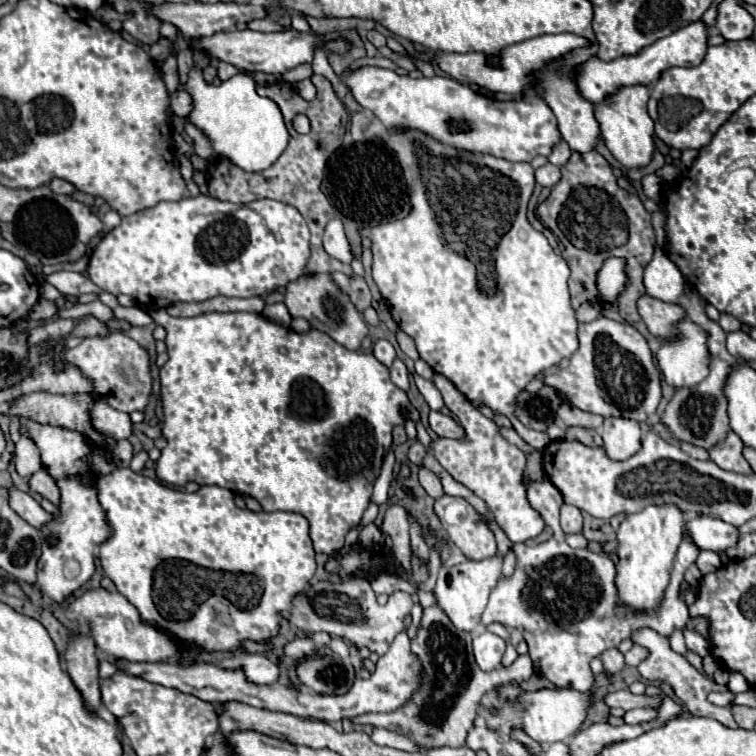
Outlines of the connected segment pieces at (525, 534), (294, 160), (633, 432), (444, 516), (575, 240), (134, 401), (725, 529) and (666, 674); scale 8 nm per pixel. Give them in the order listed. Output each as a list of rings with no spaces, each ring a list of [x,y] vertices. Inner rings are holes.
[[[435,375],[433,383],[441,391],[445,405],[453,411],[453,415],[457,415],[459,423],[465,427],[467,433],[465,441],[445,439],[445,443],[433,443],[435,459],[443,465],[445,471],[451,471],[455,481],[473,489],[473,493],[487,503],[497,525],[503,529],[503,533],[509,537],[511,543],[523,543],[531,537],[537,537],[543,531],[545,521],[527,501],[529,481],[523,475],[525,453],[519,447],[507,443],[499,435],[499,427],[491,419],[481,415],[475,409],[475,405],[447,377]]]
[[[313,75],[311,81],[317,87],[315,101],[301,99],[297,89],[287,83],[257,85],[257,93],[271,97],[283,111],[285,123],[291,131],[291,141],[289,141],[285,153],[277,159],[277,163],[273,163],[269,169],[265,169],[261,173],[245,173],[243,169],[237,169],[233,163],[229,163],[225,159],[215,161],[213,165],[209,165],[209,195],[219,201],[231,201],[231,203],[251,203],[251,201],[259,201],[259,199],[275,199],[275,201],[293,205],[303,215],[303,219],[307,221],[307,225],[311,229],[311,257],[309,257],[305,271],[307,273],[331,273],[331,271],[345,271],[345,265],[341,261],[333,259],[331,255],[327,255],[323,249],[323,243],[321,243],[323,229],[325,229],[327,221],[331,217],[335,217],[335,207],[321,193],[319,187],[321,187],[321,179],[323,179],[323,171],[325,171],[325,163],[327,163],[329,155],[337,147],[341,147],[345,129],[349,123],[349,115],[345,111],[345,105],[337,99],[331,83],[325,77]],[[299,113],[307,115],[311,121],[311,133],[307,133],[307,135],[299,135],[293,129],[293,119]]]
[[[607,417],[599,427],[603,437],[603,447],[615,461],[629,459],[637,449],[641,449],[641,429],[639,423],[625,417]]]
[[[439,497],[435,501],[435,513],[439,515],[449,539],[467,559],[481,561],[497,553],[495,535],[487,525],[481,525],[479,513],[463,497]]]
[[[597,151],[583,155],[571,153],[571,159],[561,167],[561,173],[561,181],[537,207],[537,217],[563,243],[561,255],[571,269],[569,291],[573,309],[577,309],[581,303],[603,303],[597,291],[597,271],[609,257],[621,257],[625,259],[627,283],[617,295],[619,315],[627,323],[637,323],[641,317],[637,315],[635,303],[645,293],[643,271],[655,249],[651,213],[643,207],[639,197],[629,197],[629,193],[617,185],[611,165]]]
[[[109,333],[107,337],[85,337],[81,345],[65,351],[61,355],[63,363],[69,363],[83,371],[93,383],[93,399],[101,399],[117,411],[143,411],[151,395],[151,375],[149,375],[149,355],[147,351],[123,333]]]
[[[695,517],[687,521],[687,533],[693,537],[699,549],[709,551],[725,551],[729,547],[735,547],[739,541],[739,529],[713,517]]]
[[[643,627],[643,629],[633,631],[629,639],[631,639],[633,643],[637,643],[637,645],[643,645],[643,647],[649,651],[649,657],[647,657],[645,661],[641,661],[639,667],[637,667],[639,673],[641,673],[647,681],[665,681],[665,683],[669,683],[669,685],[675,689],[675,695],[683,701],[683,705],[687,707],[687,711],[689,711],[691,715],[717,719],[719,723],[723,723],[723,725],[727,725],[727,727],[737,727],[737,723],[735,723],[735,719],[733,719],[733,715],[731,715],[731,711],[729,711],[727,707],[717,707],[717,705],[713,705],[713,703],[709,703],[709,701],[705,699],[707,693],[711,693],[711,691],[725,691],[725,685],[719,685],[719,683],[715,683],[713,679],[709,679],[709,677],[705,677],[703,673],[699,673],[681,653],[677,653],[677,651],[673,651],[673,649],[669,647],[669,639],[667,639],[667,637],[659,635],[657,631],[653,631],[653,629],[649,629],[649,627]]]

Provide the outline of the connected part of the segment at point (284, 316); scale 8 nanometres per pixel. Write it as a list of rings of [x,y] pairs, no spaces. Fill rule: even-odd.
[[[283,303],[265,305],[265,309],[263,309],[263,317],[269,319],[269,321],[279,323],[279,325],[283,325],[283,327],[289,327],[289,323],[291,323],[291,315],[289,315],[289,311],[287,311],[287,307],[285,307]]]

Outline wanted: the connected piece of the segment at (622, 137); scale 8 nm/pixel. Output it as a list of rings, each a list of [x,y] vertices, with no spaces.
[[[635,85],[635,87],[623,87],[617,95],[611,95],[601,105],[595,105],[595,117],[601,125],[601,137],[613,157],[627,169],[639,169],[647,167],[653,159],[653,119],[647,113],[647,87]]]

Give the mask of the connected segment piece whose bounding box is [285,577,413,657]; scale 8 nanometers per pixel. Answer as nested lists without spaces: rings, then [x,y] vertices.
[[[353,577],[349,581],[319,581],[315,585],[307,585],[301,593],[297,593],[291,601],[291,607],[285,611],[291,625],[299,627],[305,633],[327,631],[331,637],[347,639],[355,643],[359,649],[369,647],[379,657],[387,653],[393,637],[403,629],[403,619],[411,611],[413,601],[409,593],[395,591],[389,595],[387,605],[379,605],[375,593],[367,579]]]

